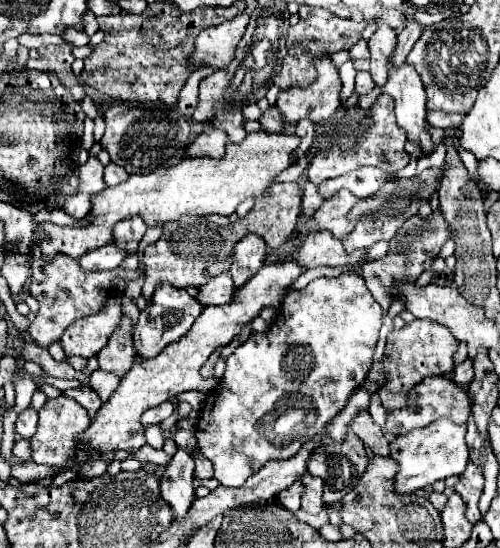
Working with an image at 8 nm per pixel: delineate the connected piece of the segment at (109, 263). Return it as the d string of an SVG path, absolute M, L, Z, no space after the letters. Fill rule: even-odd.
M108 243L98 249L88 251L80 259L80 263L82 263L82 269L86 271L108 271L108 269L116 269L122 263L124 255L126 255L124 249L116 247L114 243Z

